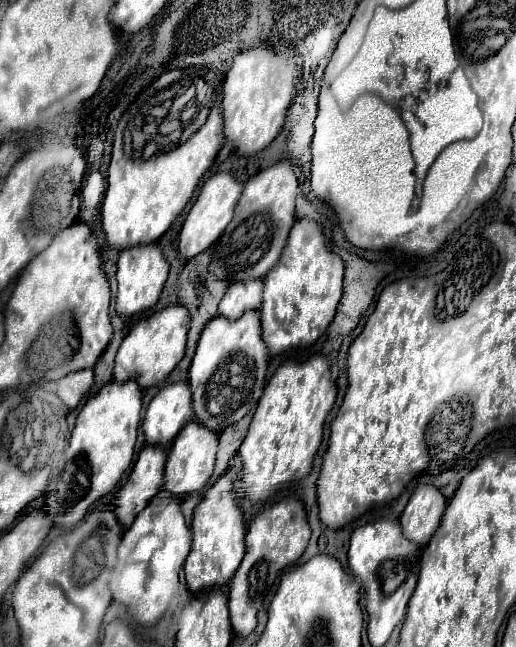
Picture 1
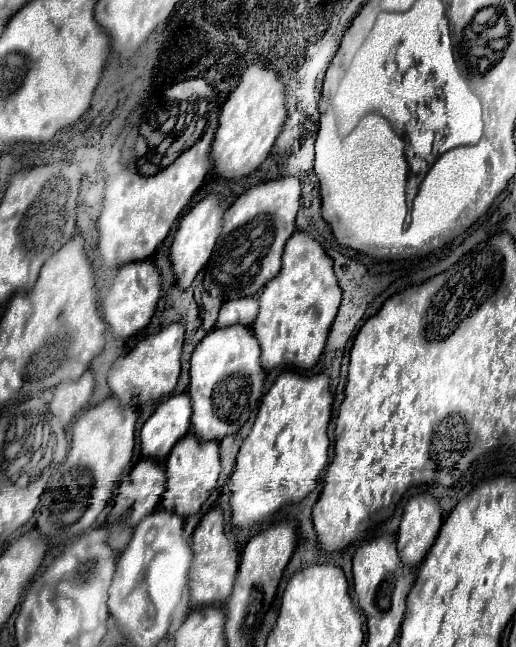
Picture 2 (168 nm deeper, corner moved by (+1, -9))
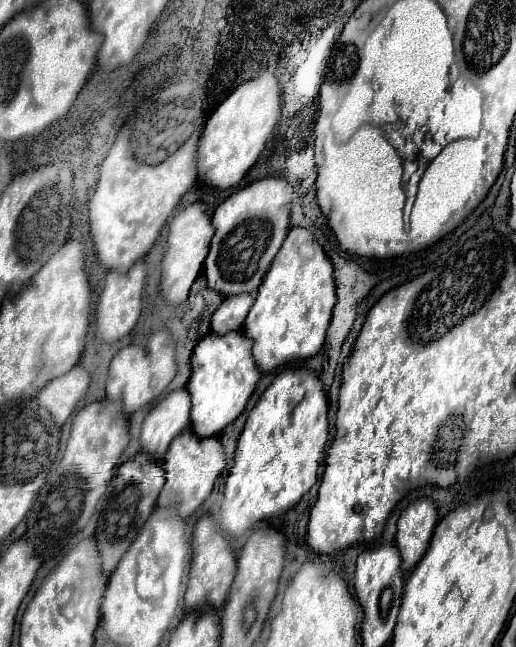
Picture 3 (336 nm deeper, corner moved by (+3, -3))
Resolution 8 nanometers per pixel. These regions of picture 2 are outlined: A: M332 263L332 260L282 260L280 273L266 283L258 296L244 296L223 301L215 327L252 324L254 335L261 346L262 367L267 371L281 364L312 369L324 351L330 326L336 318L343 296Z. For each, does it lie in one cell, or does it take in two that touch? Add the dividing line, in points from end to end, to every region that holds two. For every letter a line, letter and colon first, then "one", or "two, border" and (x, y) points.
A: two, border (258, 296), (258, 311), (252, 324)

